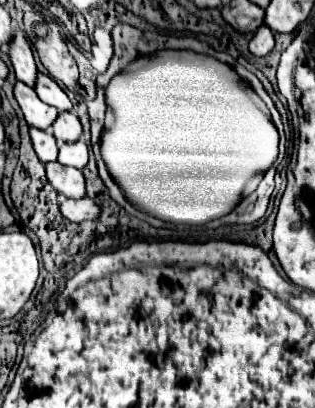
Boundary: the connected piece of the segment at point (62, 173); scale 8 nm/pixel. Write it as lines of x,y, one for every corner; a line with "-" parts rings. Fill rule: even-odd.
59,162
45,164
47,180
51,186
65,198
85,198
85,178
83,172
77,168
65,168

